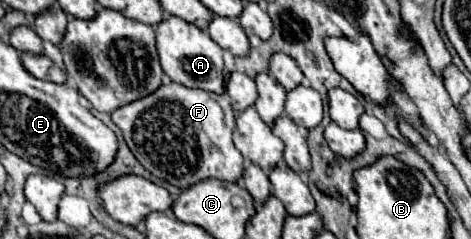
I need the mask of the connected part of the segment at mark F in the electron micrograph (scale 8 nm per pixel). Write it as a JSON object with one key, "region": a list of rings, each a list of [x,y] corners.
{"region":[[[162,84],[156,92],[116,108],[112,122],[122,130],[124,140],[136,160],[154,176],[178,188],[188,188],[204,178],[238,182],[244,158],[232,142],[234,112],[226,94],[200,88]]]}

